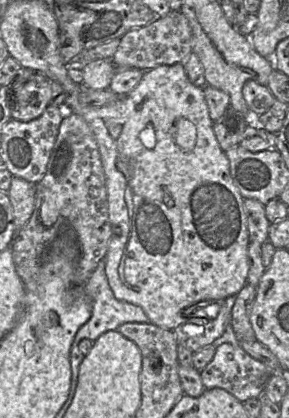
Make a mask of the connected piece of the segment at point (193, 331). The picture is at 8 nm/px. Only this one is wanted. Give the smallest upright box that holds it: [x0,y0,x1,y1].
[174,297,235,353]

